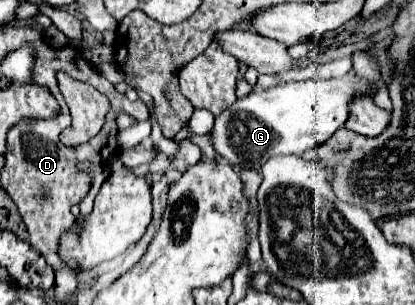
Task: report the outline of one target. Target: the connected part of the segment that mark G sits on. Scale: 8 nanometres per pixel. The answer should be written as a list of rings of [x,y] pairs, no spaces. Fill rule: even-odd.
[[[349,72],[331,80],[287,82],[263,92],[251,92],[225,110],[213,126],[213,146],[233,166],[259,170],[271,156],[297,154],[327,142],[349,118],[349,102],[357,96],[373,96],[377,82]]]

